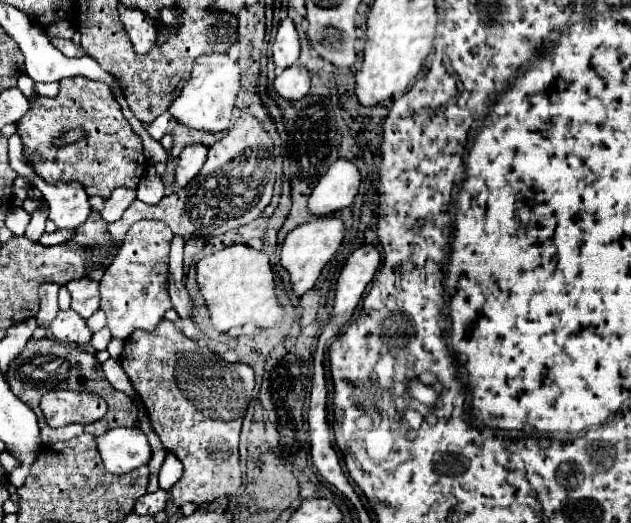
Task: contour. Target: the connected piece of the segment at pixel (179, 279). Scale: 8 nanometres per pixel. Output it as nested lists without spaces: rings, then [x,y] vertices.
[[[175,237],[171,241],[171,253],[169,253],[169,295],[173,301],[173,309],[183,319],[191,319],[195,311],[195,303],[191,299],[191,293],[185,287],[185,273],[183,273],[183,245],[185,241],[181,237]]]

